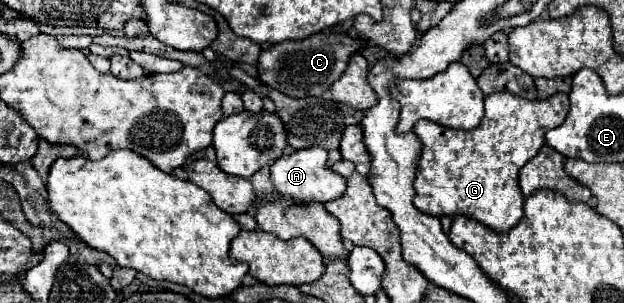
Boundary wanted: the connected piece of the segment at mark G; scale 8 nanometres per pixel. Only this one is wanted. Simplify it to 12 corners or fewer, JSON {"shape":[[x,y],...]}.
{"shape":[[566,93],[484,99],[472,131],[420,119],[416,209],[510,231],[518,171]]}

